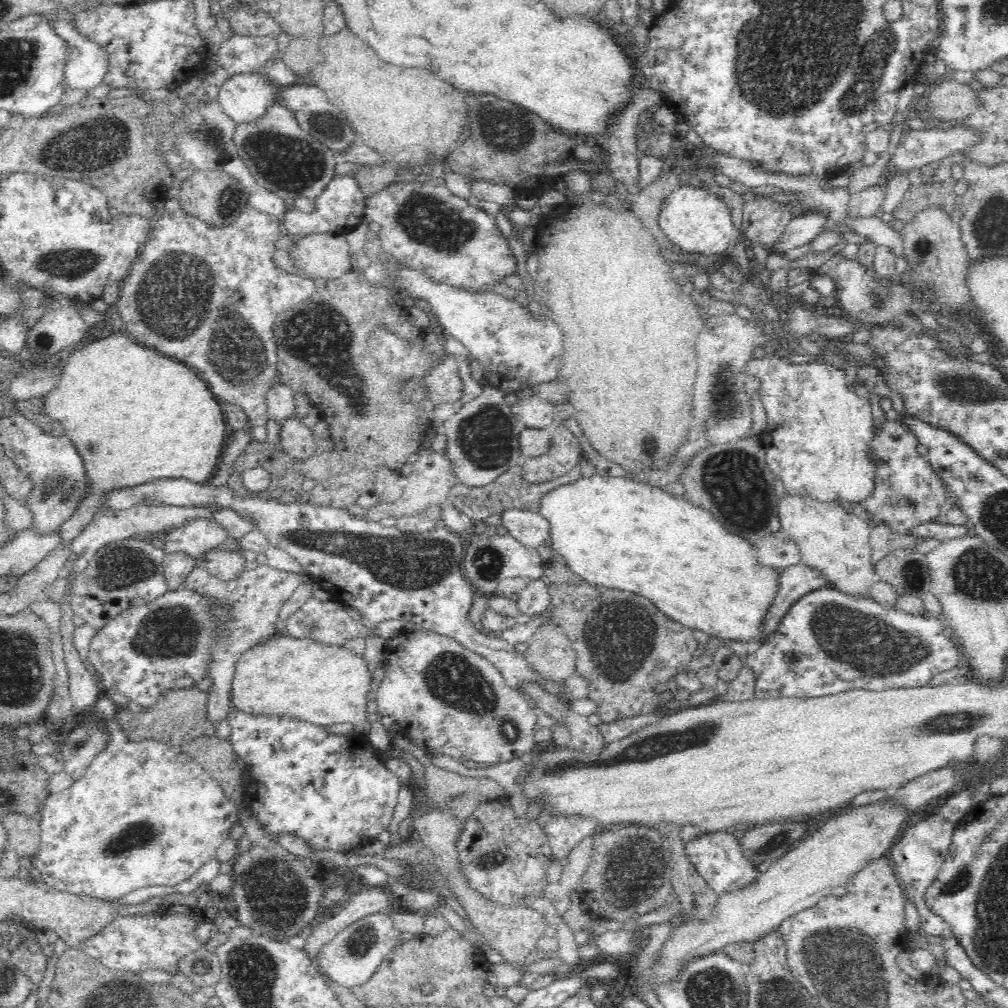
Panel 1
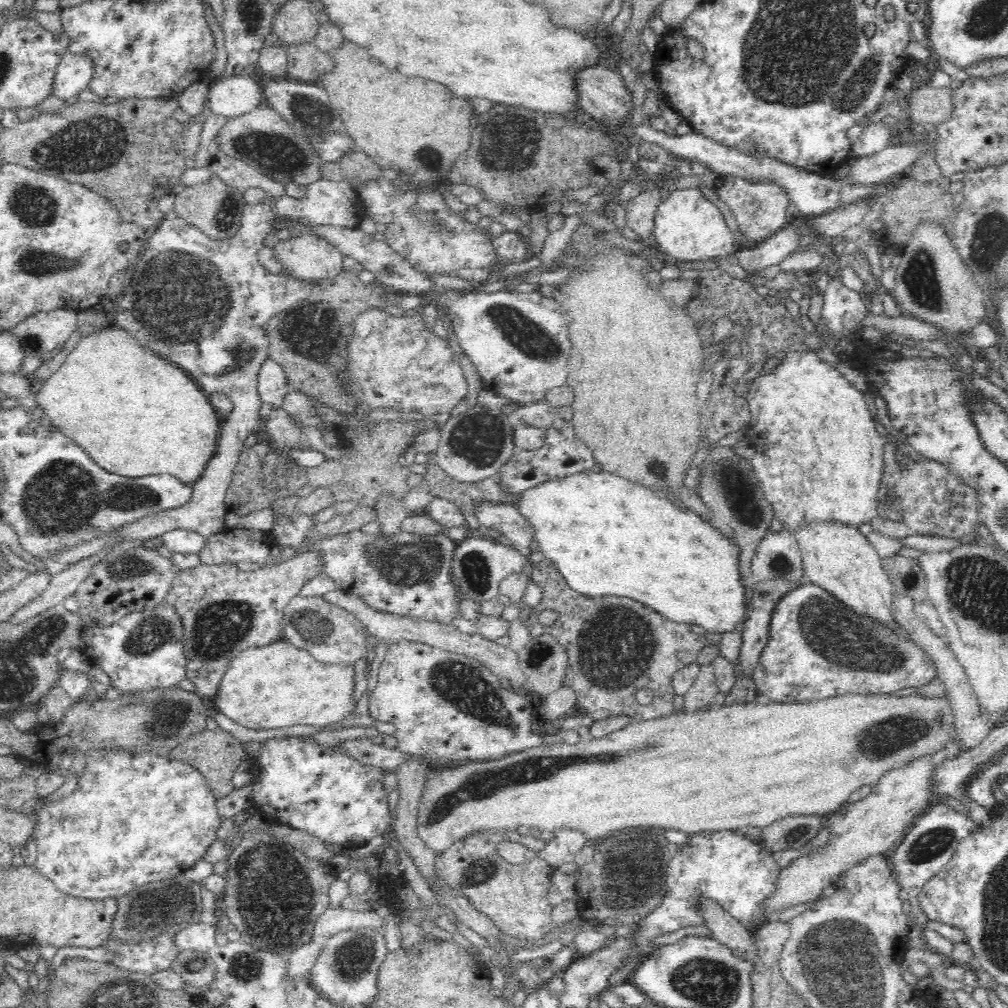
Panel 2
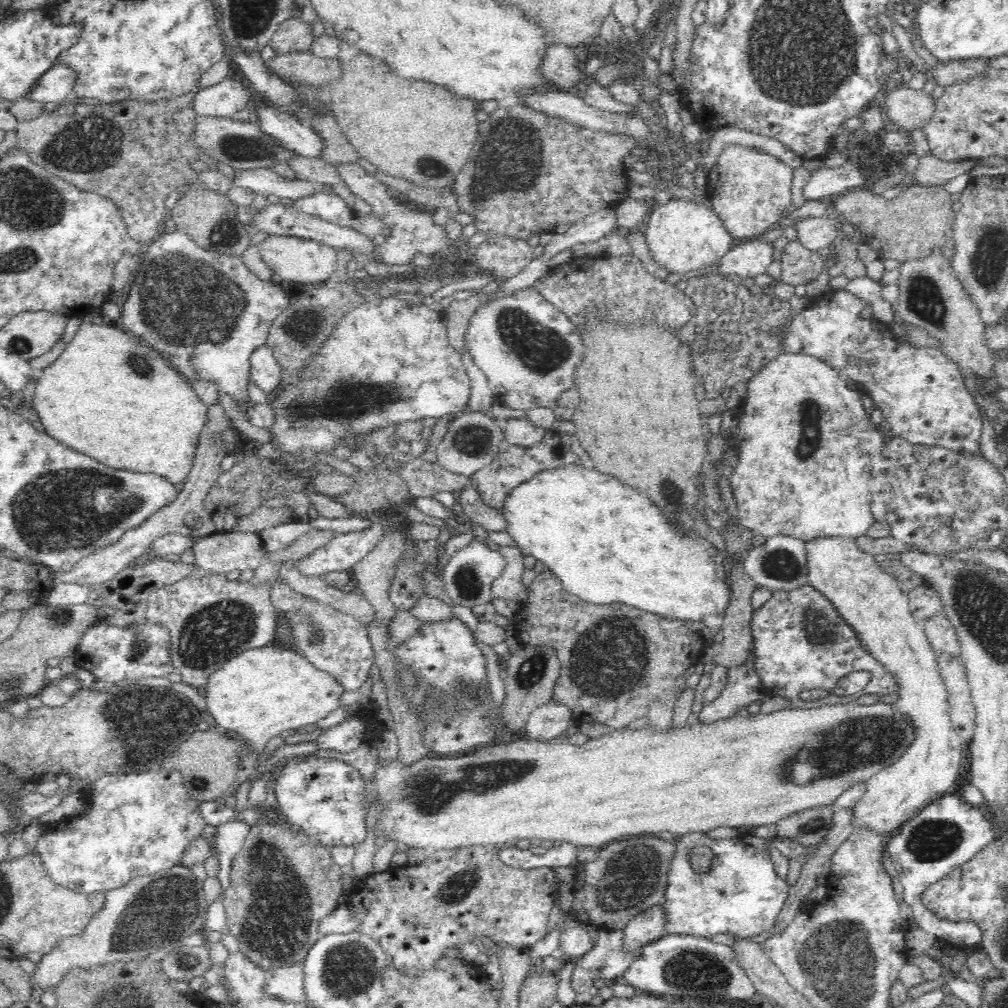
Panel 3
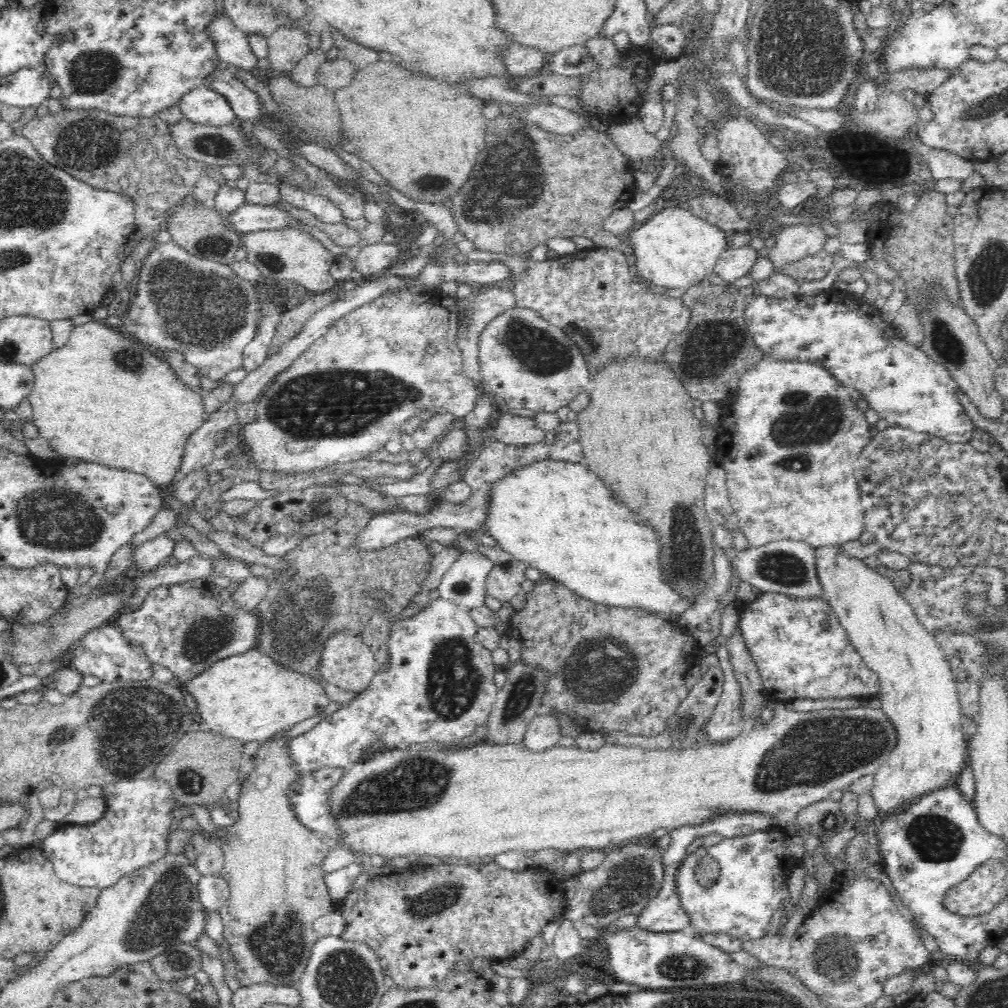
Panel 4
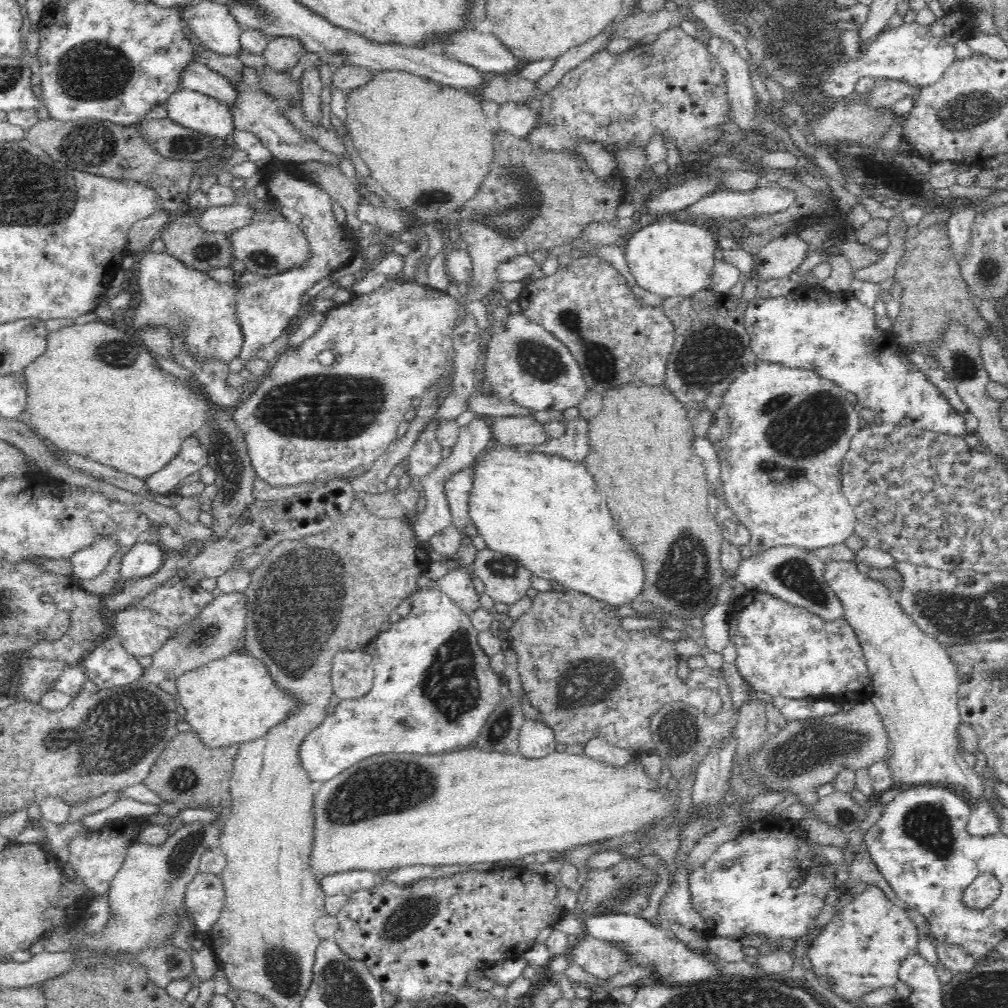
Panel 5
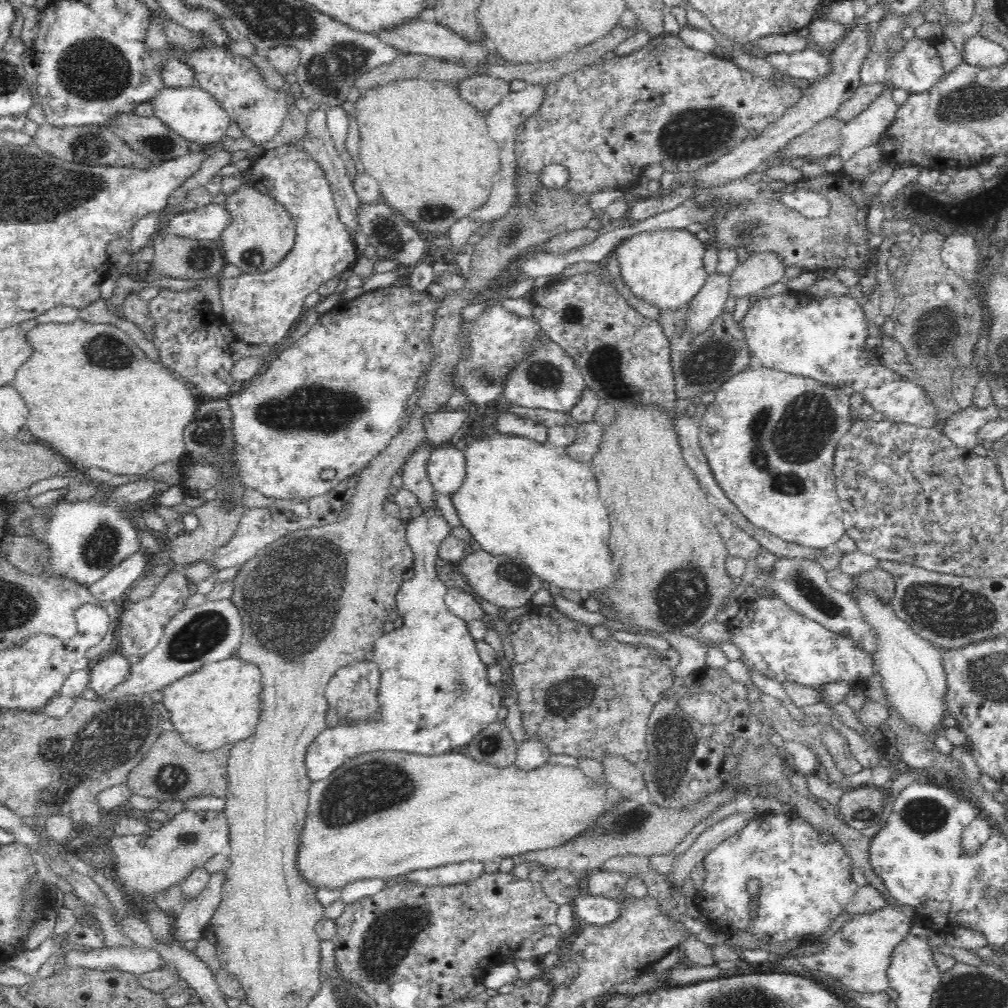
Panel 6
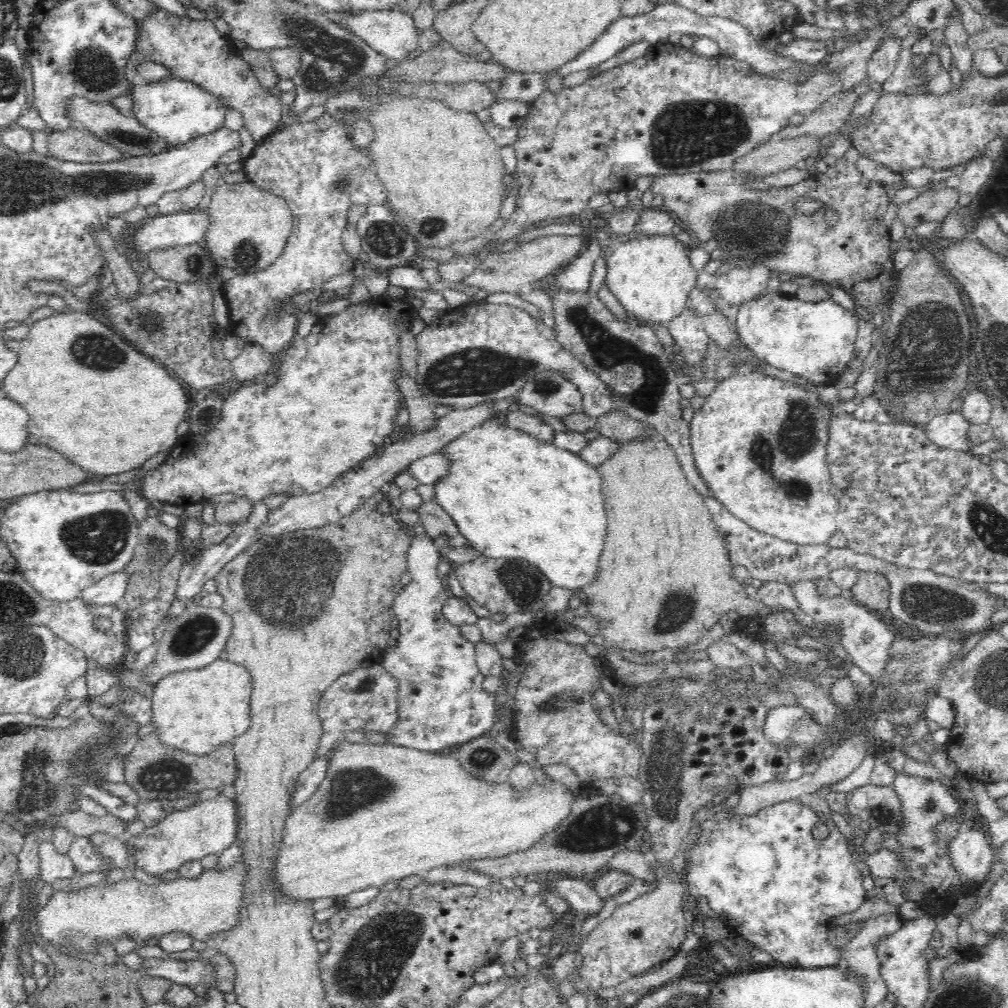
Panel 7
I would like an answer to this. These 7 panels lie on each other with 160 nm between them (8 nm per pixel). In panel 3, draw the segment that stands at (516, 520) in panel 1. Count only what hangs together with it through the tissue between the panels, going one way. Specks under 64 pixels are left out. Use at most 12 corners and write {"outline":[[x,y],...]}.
{"outline":[[476,488],[456,494],[463,516],[490,532],[508,530],[502,508],[490,507]]}

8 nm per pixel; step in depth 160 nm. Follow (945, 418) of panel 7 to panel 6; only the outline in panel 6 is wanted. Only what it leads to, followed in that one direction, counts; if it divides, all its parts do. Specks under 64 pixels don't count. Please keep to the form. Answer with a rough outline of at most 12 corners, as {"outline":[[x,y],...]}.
{"outline":[[1000,405],[968,407],[944,419],[940,430],[970,451],[976,432],[1000,417]]}

